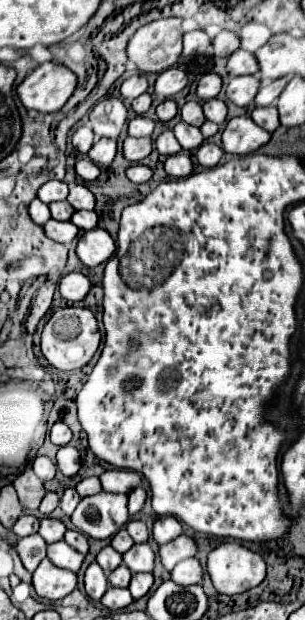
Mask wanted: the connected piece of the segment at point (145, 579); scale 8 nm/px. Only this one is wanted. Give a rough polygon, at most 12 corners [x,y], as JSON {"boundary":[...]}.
{"boundary":[[134,573],[128,589],[144,597],[154,583],[152,573]]}

